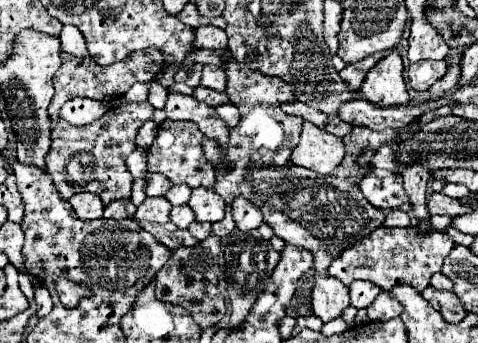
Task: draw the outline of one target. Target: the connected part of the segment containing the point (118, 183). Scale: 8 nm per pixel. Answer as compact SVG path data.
M134 102L116 106L86 126L72 126L60 120L52 130L52 164L48 164L60 196L68 200L78 192L96 192L104 204L130 198L134 178L126 168L126 158L136 150L136 132L152 118L152 112L150 102Z

